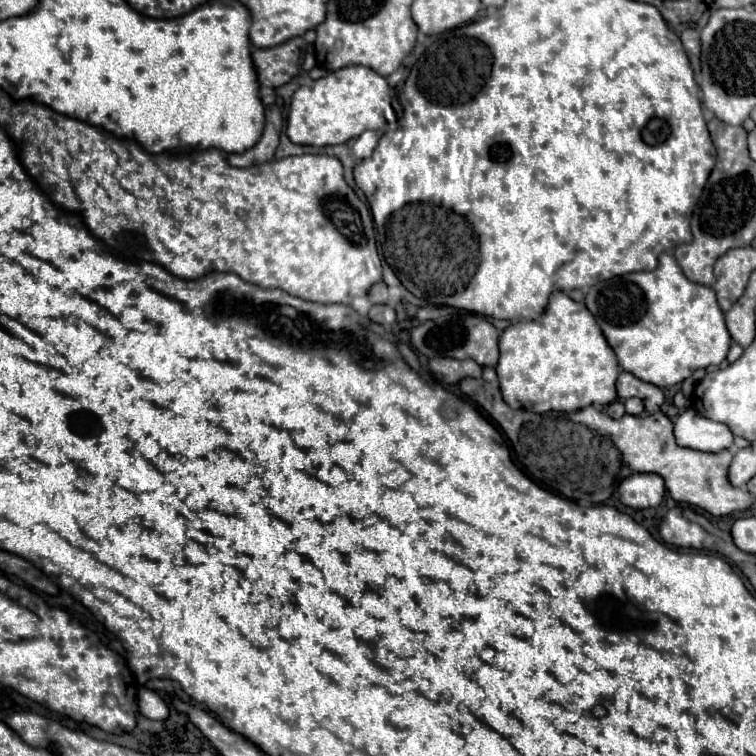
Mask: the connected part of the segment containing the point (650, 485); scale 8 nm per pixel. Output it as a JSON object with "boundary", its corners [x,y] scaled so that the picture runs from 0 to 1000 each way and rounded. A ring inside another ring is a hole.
{"boundary":[[[836,626],[817,642],[817,660],[836,673],[857,673],[876,665],[878,649],[878,636],[868,626]]]}

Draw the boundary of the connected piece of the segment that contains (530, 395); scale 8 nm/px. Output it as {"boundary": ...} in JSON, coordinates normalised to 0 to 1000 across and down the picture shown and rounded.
{"boundary":[[[735,385],[728,390],[725,406],[714,417],[714,422],[685,425],[664,438],[656,493],[664,525],[677,541],[696,541],[704,546],[754,546],[778,536],[799,538],[815,530],[815,499],[820,493],[820,485],[812,464],[807,462],[807,456],[802,456],[802,448],[796,446],[796,438],[791,435],[791,427],[786,425],[786,417],[775,409],[775,403],[754,396],[743,385]]]}

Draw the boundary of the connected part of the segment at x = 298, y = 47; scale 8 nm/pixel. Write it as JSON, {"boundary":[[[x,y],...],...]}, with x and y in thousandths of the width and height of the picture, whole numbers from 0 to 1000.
{"boundary":[[[399,49],[384,52],[357,65],[333,65],[333,78],[344,112],[365,118],[381,110],[397,91],[397,75],[399,75]]]}

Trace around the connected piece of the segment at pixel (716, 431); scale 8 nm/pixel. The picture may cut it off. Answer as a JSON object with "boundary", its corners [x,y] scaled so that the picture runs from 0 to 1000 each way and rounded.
{"boundary":[[[907,541],[897,549],[892,557],[892,578],[897,589],[934,599],[947,599],[971,589],[971,575],[960,567],[960,562],[939,557],[918,541]]]}

